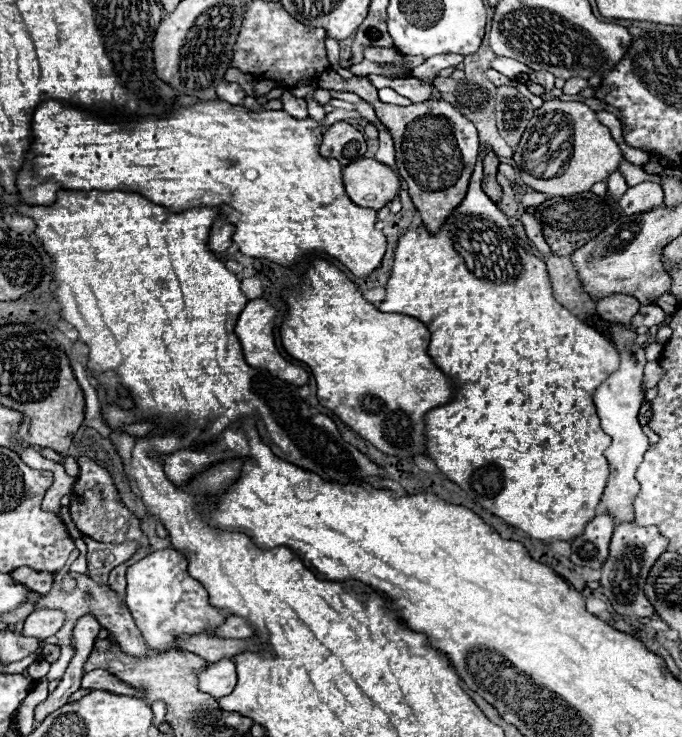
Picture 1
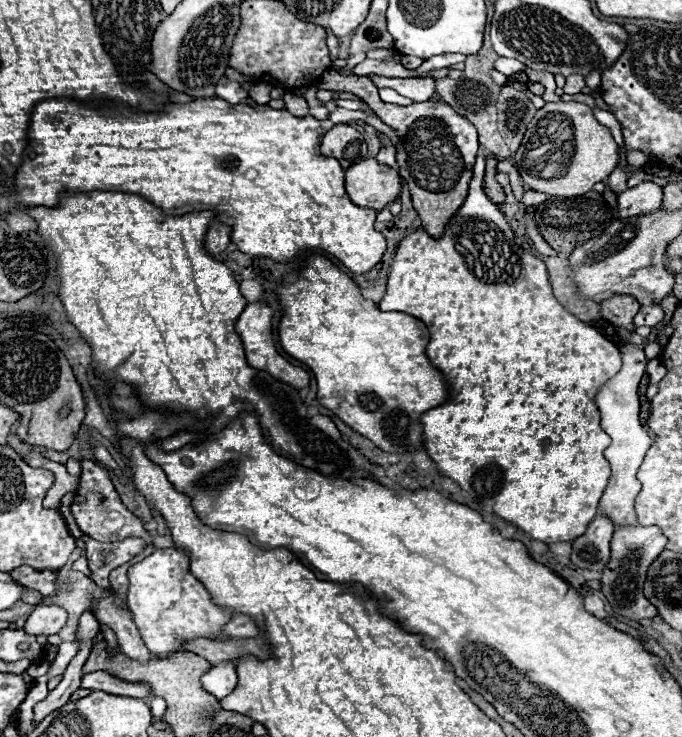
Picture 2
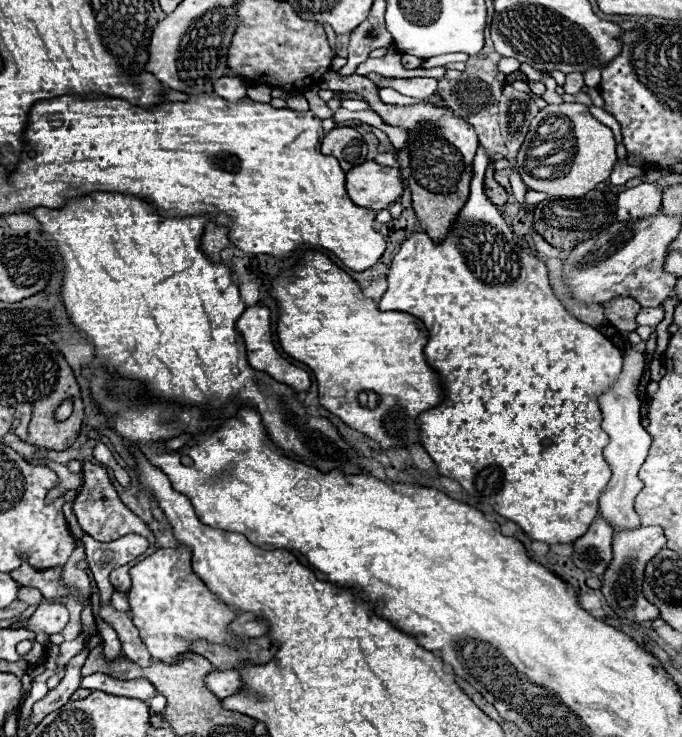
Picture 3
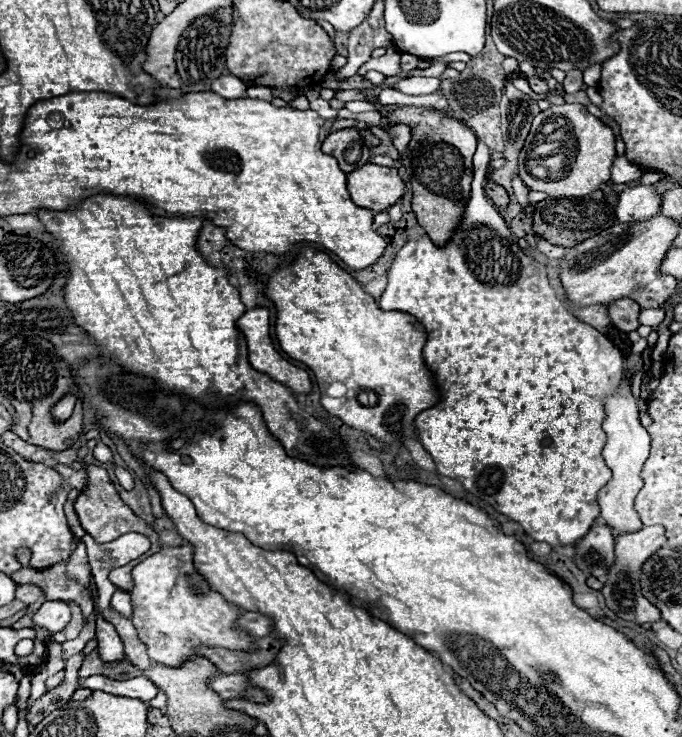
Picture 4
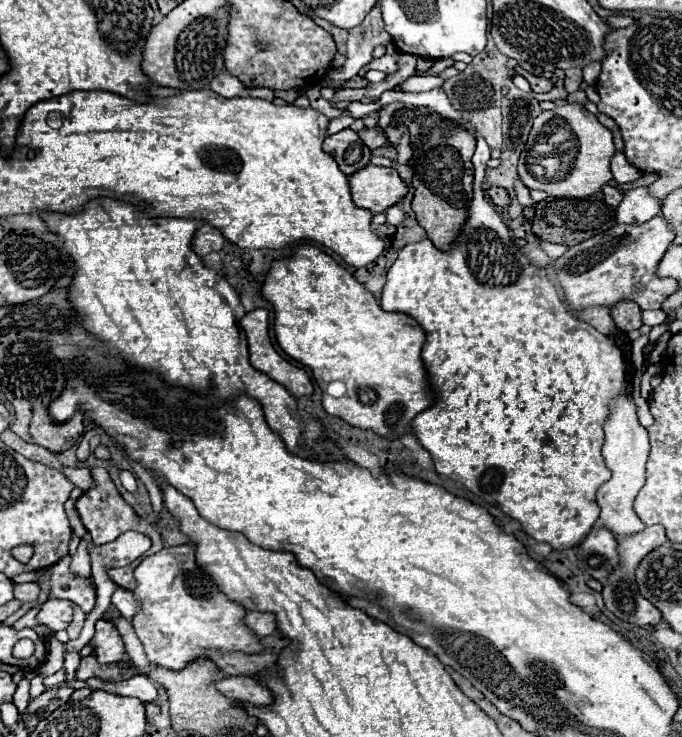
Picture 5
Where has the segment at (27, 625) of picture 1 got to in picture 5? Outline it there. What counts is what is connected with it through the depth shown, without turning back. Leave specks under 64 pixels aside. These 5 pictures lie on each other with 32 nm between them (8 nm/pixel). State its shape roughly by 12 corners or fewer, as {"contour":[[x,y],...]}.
{"contour":[[52,598],[36,616],[52,632],[72,622],[72,602]]}

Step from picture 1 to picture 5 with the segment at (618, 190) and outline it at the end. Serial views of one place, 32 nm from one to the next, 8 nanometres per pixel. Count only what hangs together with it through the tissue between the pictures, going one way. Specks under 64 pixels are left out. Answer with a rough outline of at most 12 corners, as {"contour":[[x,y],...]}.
{"contour":[[624,152],[612,156],[612,174],[618,184],[638,180],[642,174],[626,162]]}

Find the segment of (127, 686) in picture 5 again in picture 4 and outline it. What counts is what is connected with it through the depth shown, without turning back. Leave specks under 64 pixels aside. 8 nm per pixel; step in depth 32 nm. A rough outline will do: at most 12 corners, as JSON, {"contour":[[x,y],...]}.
{"contour":[[144,676],[82,680],[84,688],[142,702],[156,698],[158,688]]}

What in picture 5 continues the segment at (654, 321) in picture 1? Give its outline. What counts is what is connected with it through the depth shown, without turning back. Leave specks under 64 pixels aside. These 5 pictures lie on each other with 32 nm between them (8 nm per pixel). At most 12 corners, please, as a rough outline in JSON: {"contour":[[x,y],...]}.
{"contour":[[644,310],[642,320],[658,326],[666,320],[662,310]]}

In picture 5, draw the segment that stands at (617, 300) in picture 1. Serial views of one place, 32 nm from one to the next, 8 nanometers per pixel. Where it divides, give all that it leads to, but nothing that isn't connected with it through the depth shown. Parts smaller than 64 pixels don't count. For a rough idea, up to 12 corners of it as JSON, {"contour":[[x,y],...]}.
{"contour":[[618,302],[610,310],[624,332],[642,326],[642,310],[634,302]]}

